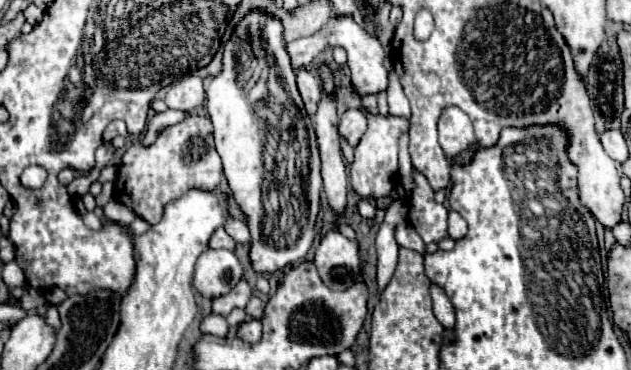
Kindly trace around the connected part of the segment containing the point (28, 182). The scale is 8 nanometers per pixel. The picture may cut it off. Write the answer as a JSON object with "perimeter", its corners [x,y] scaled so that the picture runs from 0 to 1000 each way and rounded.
{"perimeter":[[[46,449],[33,473],[33,495],[38,505],[46,511],[63,508],[71,492],[74,465],[71,457],[62,449]]]}

